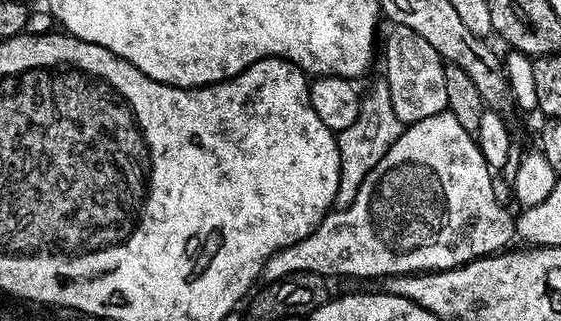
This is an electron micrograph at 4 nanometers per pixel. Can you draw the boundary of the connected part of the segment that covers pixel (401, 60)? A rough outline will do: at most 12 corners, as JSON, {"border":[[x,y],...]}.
{"border":[[391,24],[384,80],[396,119],[447,112],[442,56]]}

